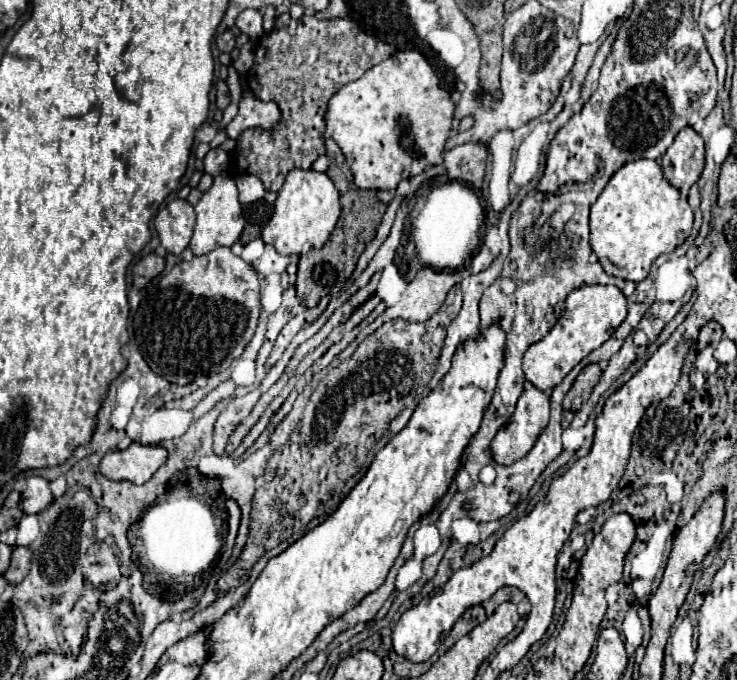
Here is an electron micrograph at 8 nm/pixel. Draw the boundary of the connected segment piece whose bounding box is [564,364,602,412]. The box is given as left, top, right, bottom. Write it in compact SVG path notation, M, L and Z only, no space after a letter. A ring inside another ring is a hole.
M588 364L588 366L578 374L576 382L572 384L570 392L566 394L566 398L564 398L564 408L576 412L576 410L588 400L588 396L592 394L592 388L598 384L600 376L602 376L600 366L598 366L598 364Z

